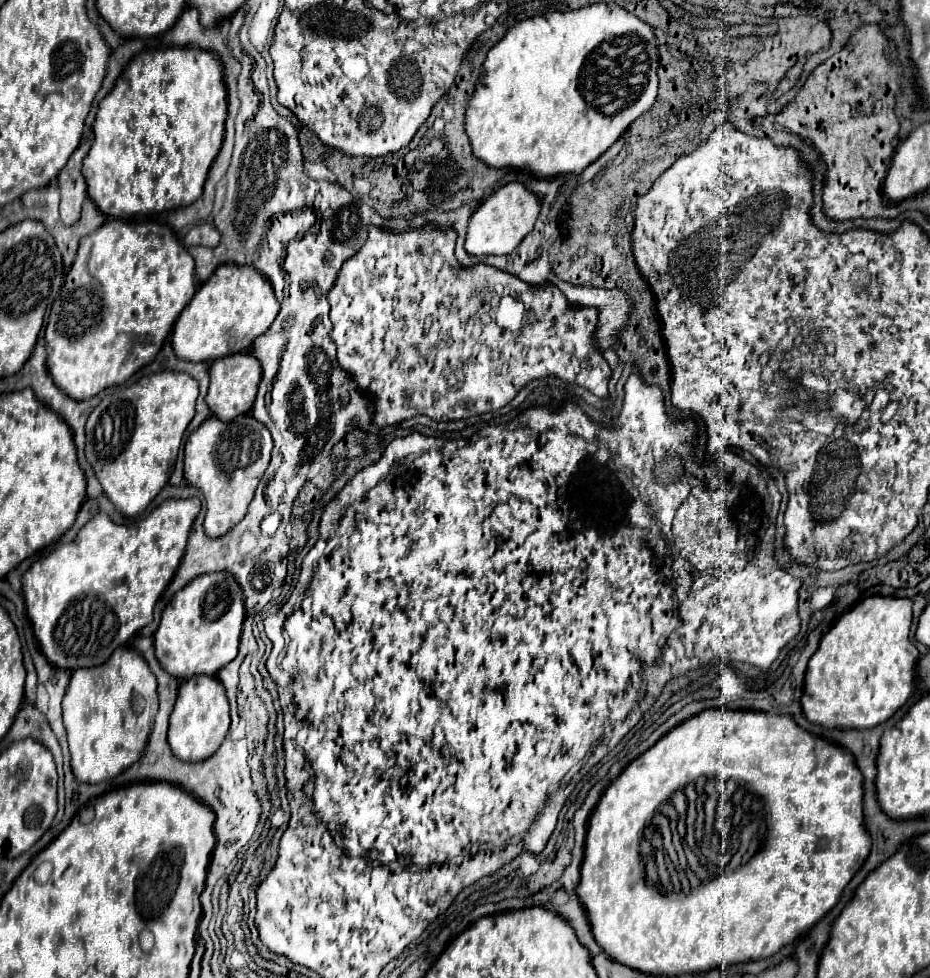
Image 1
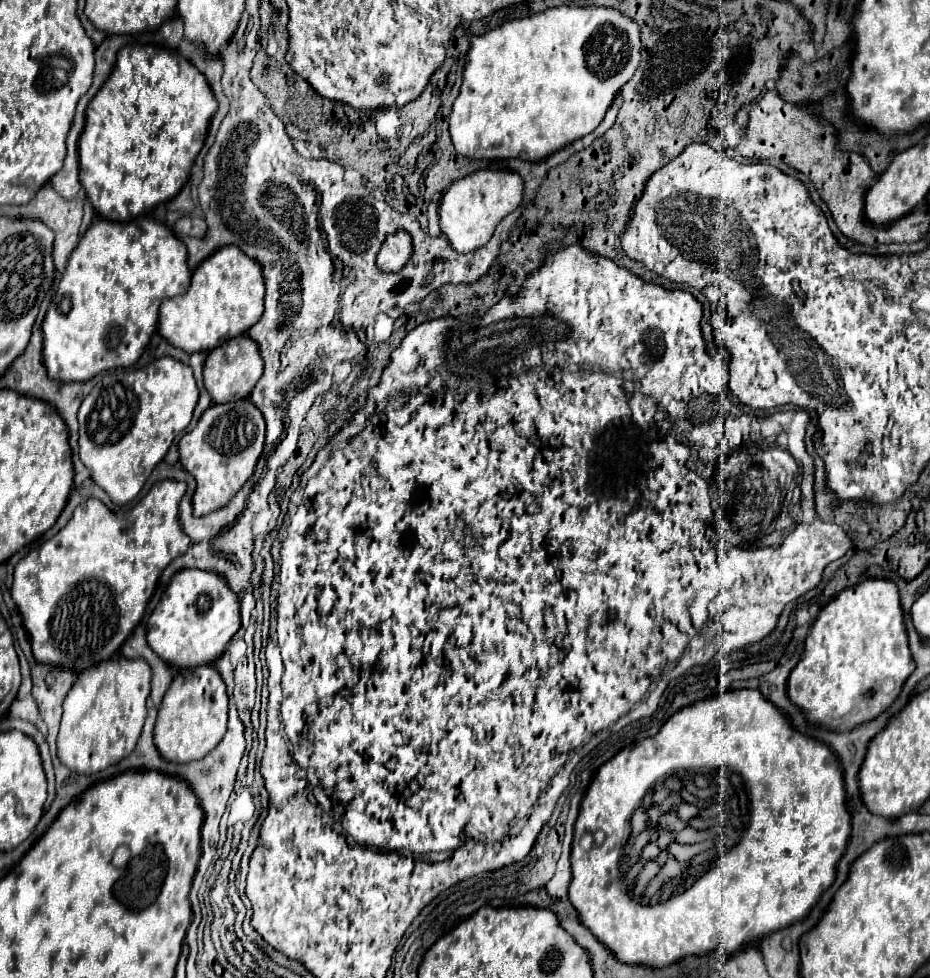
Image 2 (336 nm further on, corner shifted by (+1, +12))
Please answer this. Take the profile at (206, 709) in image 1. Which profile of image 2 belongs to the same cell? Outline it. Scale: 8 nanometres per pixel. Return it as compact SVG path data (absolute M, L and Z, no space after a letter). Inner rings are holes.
M198 666L182 670L168 692L162 698L156 726L154 742L158 752L170 762L192 762L204 758L212 752L226 732L228 720L228 694L226 684L214 666Z

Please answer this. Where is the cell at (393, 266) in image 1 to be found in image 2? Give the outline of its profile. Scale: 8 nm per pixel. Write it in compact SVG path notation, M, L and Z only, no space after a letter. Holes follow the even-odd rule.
M398 232L386 238L380 254L378 254L378 268L386 270L386 272L400 272L404 268L404 264L410 260L410 236L406 232Z

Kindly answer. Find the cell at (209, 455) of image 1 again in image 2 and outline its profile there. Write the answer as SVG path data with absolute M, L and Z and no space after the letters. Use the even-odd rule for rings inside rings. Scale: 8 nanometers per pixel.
M244 398L226 404L212 404L202 414L196 428L180 438L180 464L196 480L196 490L192 496L192 508L196 516L204 516L226 506L230 498L246 484L264 450L264 436L266 426L262 412Z

